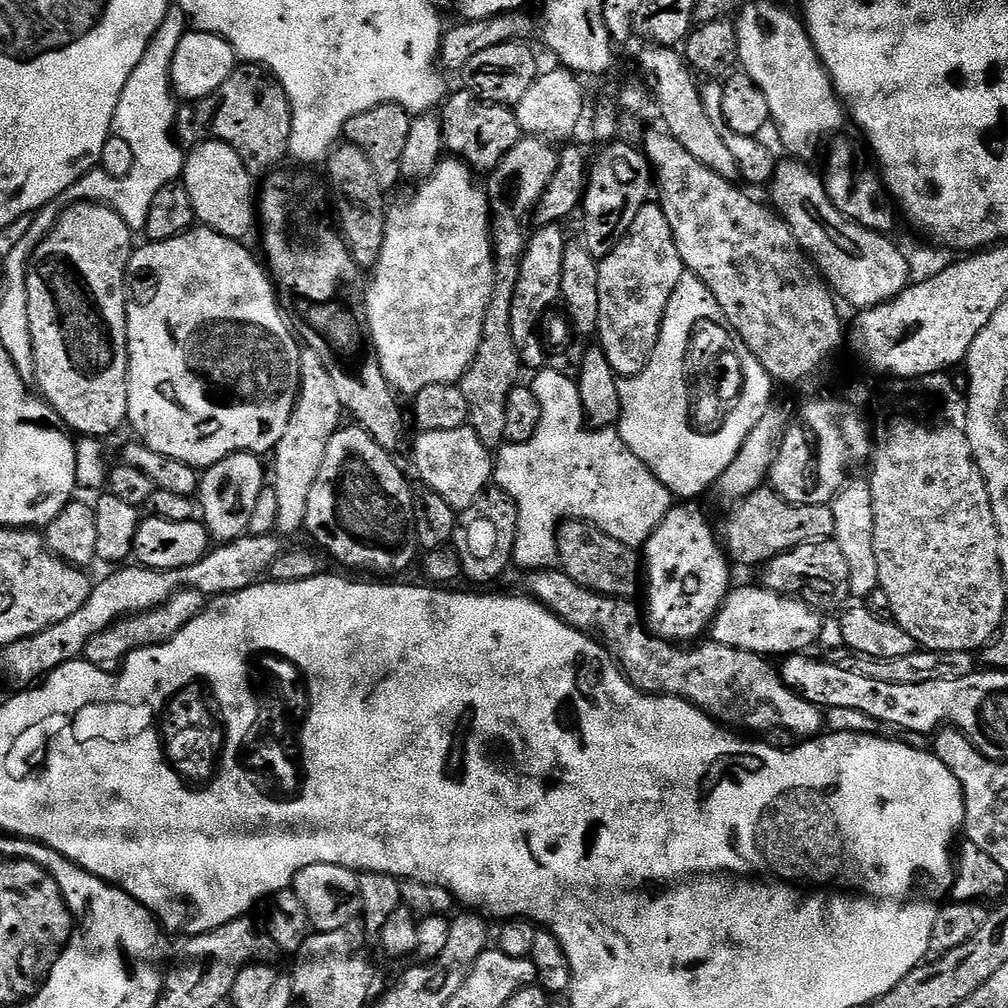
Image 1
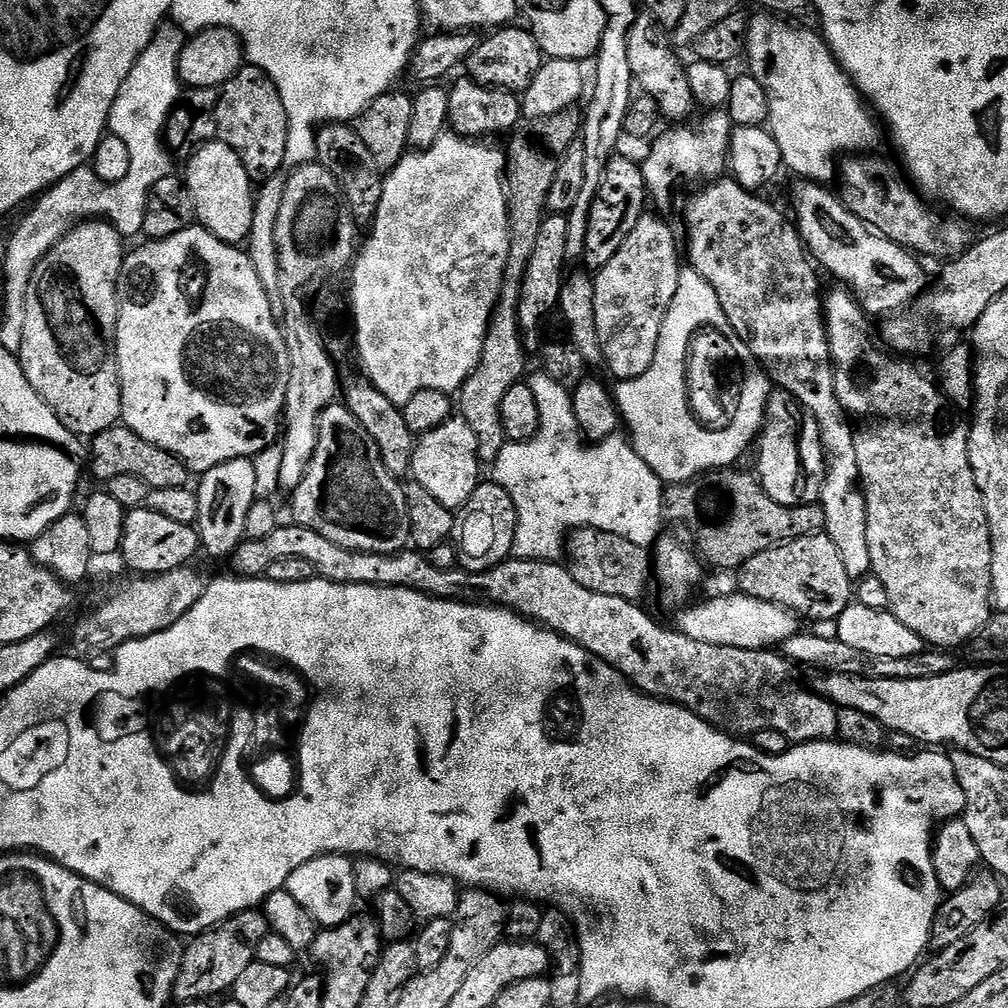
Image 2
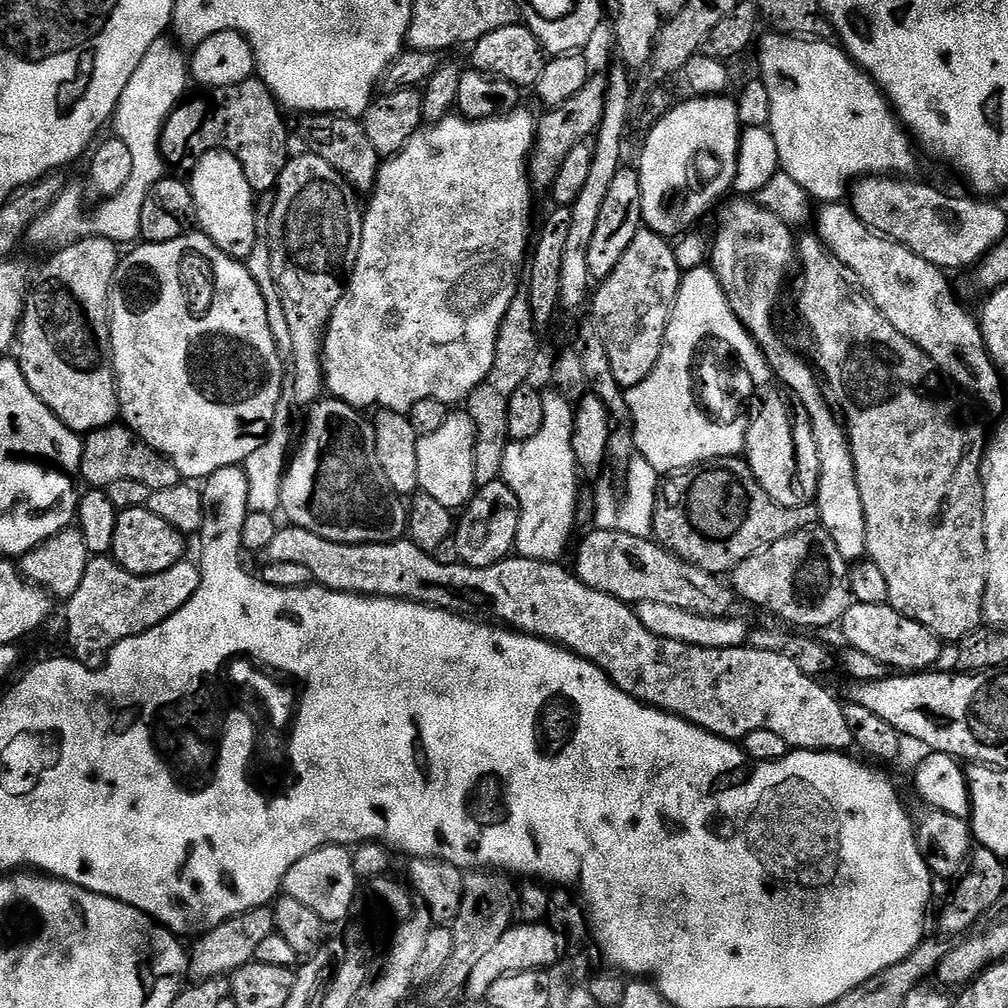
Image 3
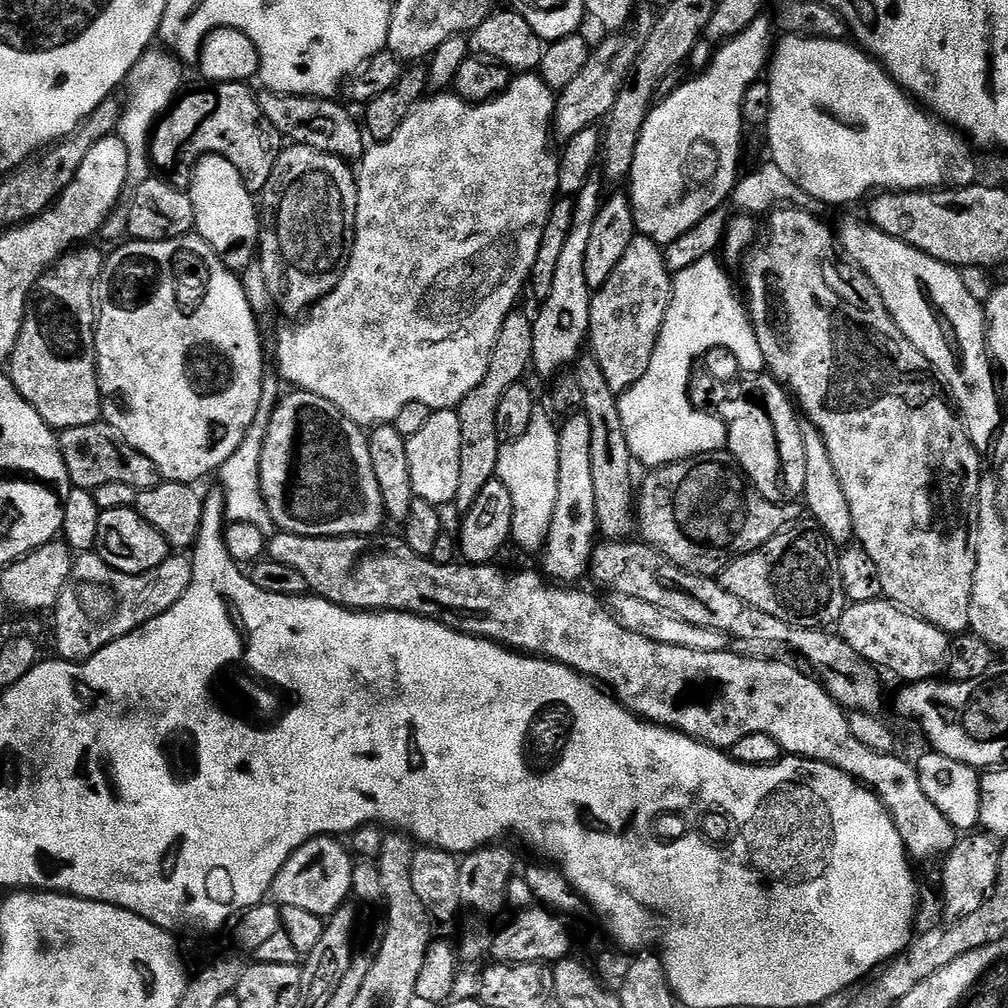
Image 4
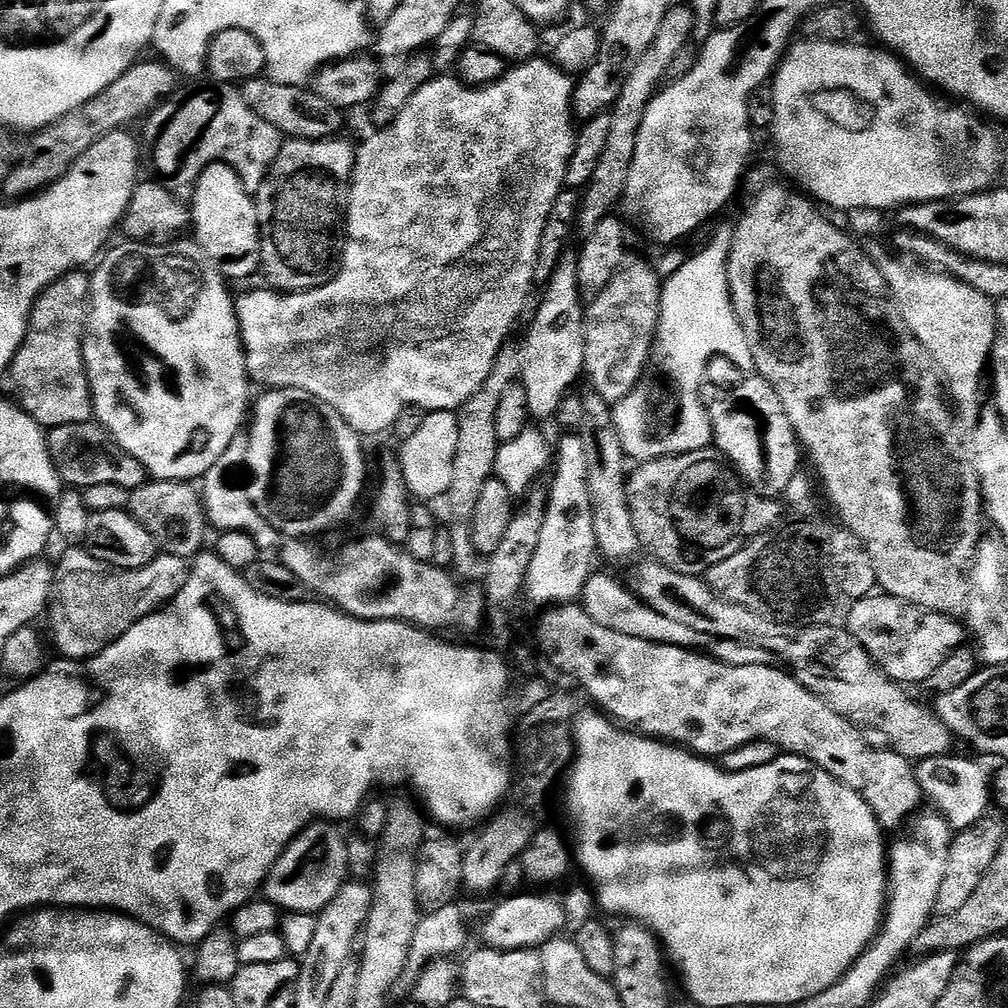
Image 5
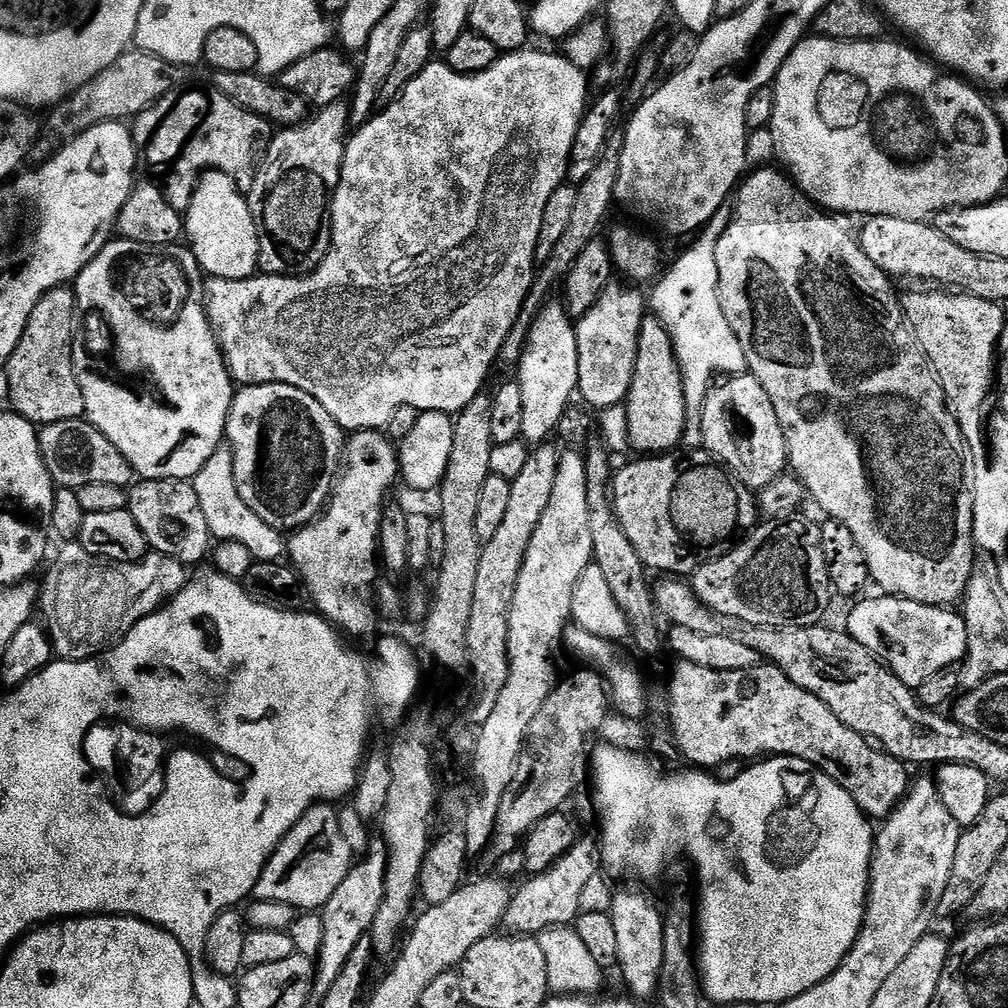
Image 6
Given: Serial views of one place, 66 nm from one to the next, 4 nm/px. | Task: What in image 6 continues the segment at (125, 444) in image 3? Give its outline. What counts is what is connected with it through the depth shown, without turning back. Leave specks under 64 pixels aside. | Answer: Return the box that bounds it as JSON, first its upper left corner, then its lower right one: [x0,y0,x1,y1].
[39,419,134,488]

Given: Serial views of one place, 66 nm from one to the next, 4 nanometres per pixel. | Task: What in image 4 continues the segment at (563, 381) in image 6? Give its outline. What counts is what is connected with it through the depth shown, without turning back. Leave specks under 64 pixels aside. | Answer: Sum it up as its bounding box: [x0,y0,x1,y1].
[532,174,605,376]

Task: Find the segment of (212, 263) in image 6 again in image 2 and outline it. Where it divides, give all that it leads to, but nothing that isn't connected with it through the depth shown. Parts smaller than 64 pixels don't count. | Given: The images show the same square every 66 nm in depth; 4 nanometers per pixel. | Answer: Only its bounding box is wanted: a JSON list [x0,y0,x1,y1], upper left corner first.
[186,142,254,245]

